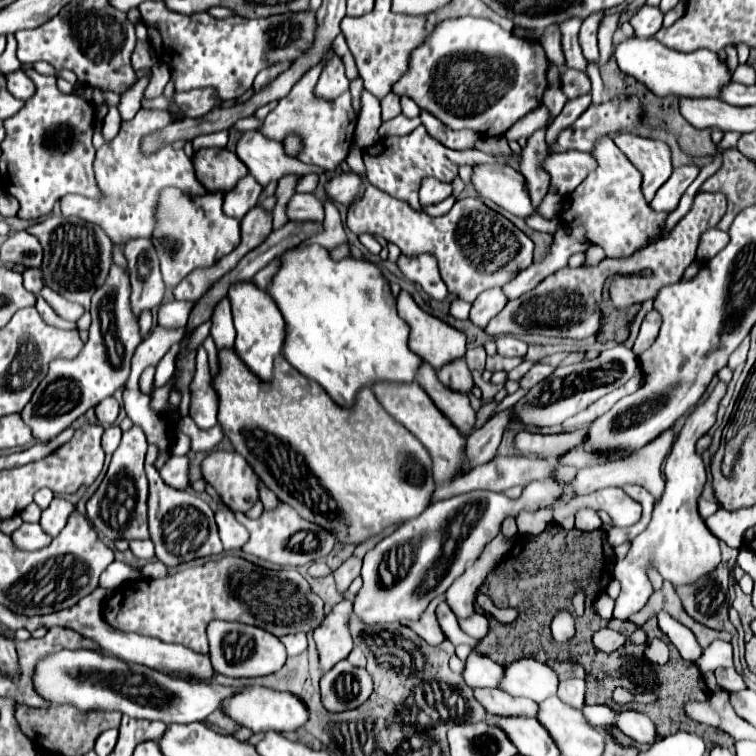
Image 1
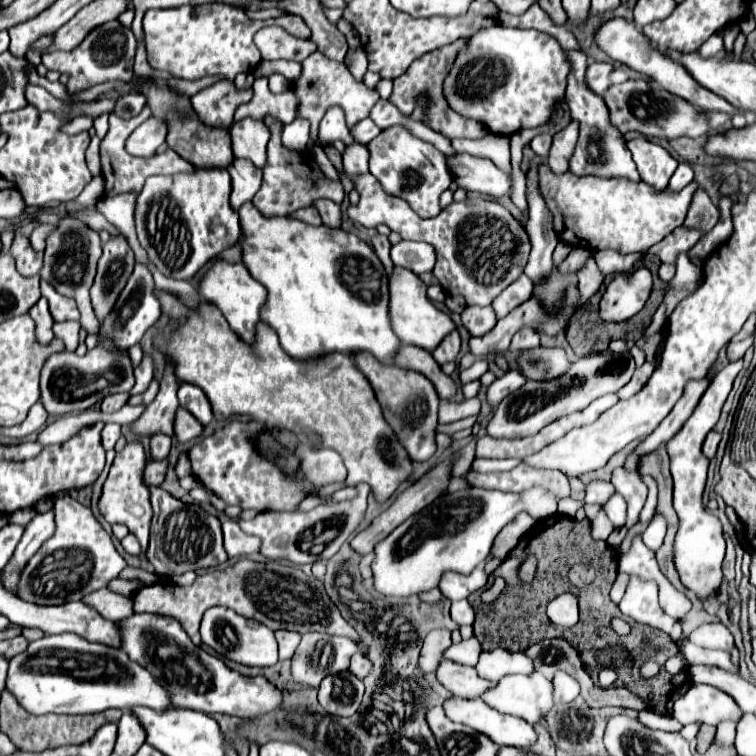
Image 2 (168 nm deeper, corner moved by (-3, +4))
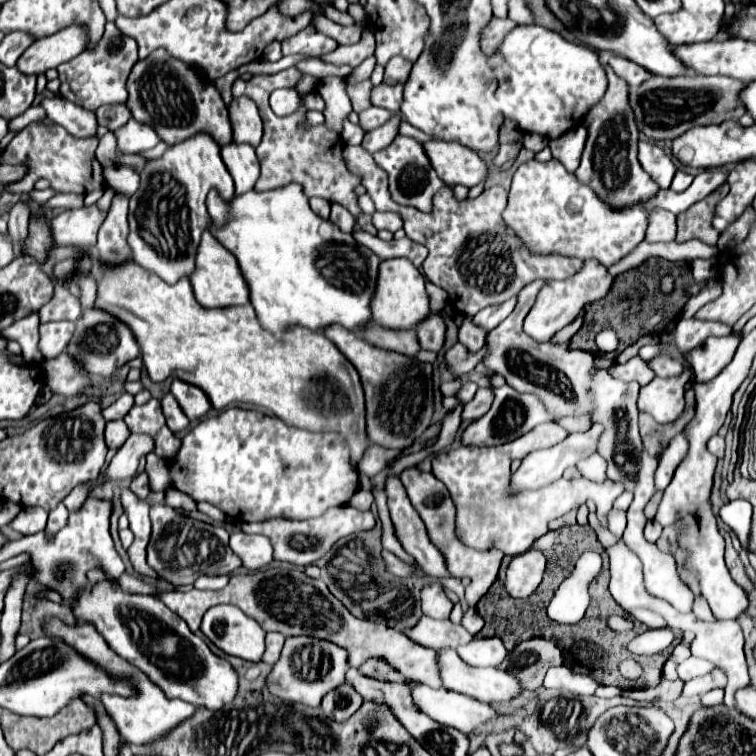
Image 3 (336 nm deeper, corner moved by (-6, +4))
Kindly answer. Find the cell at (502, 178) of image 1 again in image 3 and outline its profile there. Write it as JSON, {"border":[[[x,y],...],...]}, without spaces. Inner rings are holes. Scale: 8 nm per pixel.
{"border":[[[428,141],[424,143],[424,151],[432,161],[432,167],[440,175],[440,179],[454,187],[474,187],[482,181],[488,181],[488,165],[478,157],[476,151],[456,143],[456,141]]]}

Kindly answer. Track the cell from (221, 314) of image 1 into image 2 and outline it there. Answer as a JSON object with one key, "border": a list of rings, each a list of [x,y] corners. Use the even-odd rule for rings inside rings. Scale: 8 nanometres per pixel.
{"border":[[[143,357],[141,365],[135,369],[135,387],[131,389],[131,395],[143,393],[149,387],[151,379],[153,379],[153,359],[151,357]]]}

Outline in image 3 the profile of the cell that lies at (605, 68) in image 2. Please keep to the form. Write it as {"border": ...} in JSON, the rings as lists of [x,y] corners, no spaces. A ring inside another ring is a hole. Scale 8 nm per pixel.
{"border":[[[610,57],[608,65],[614,69],[614,73],[624,79],[628,83],[628,87],[636,87],[640,85],[640,81],[646,81],[650,77],[650,73],[646,69],[640,69],[640,65],[632,63],[632,61],[624,61],[622,57]]]}

